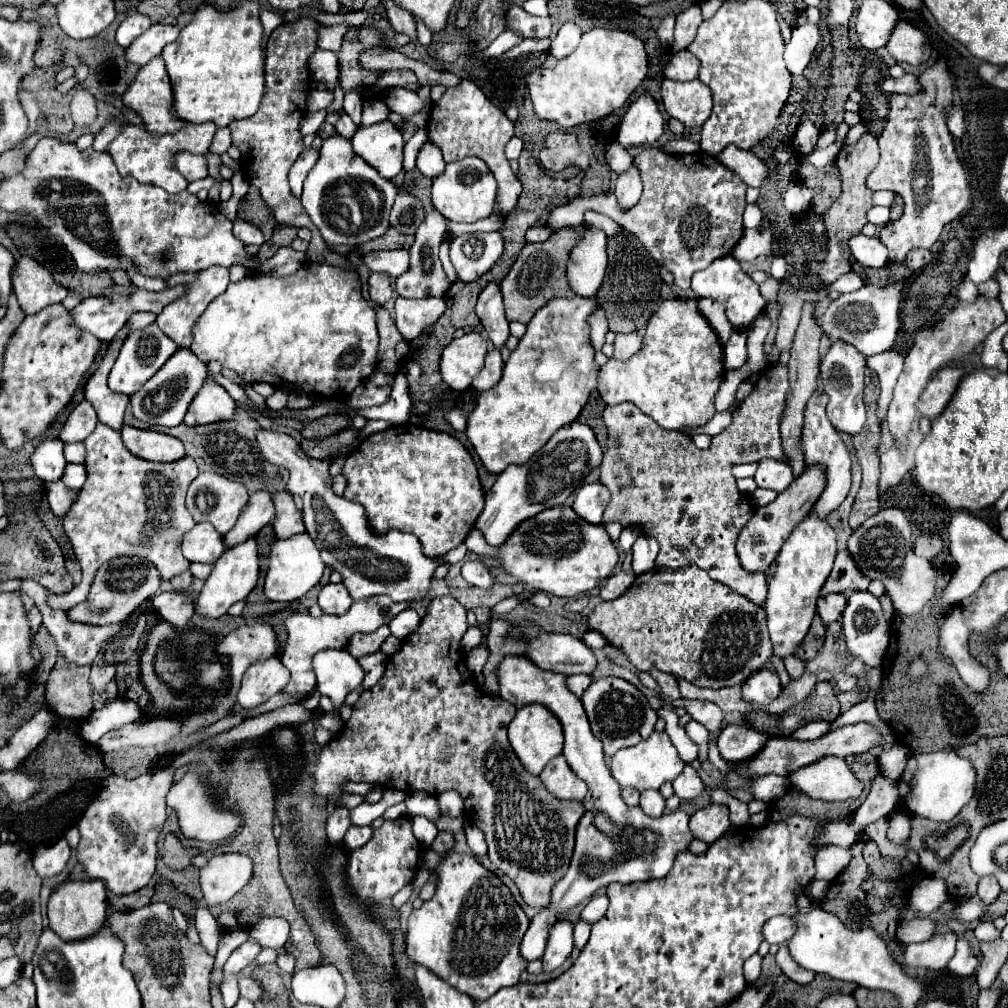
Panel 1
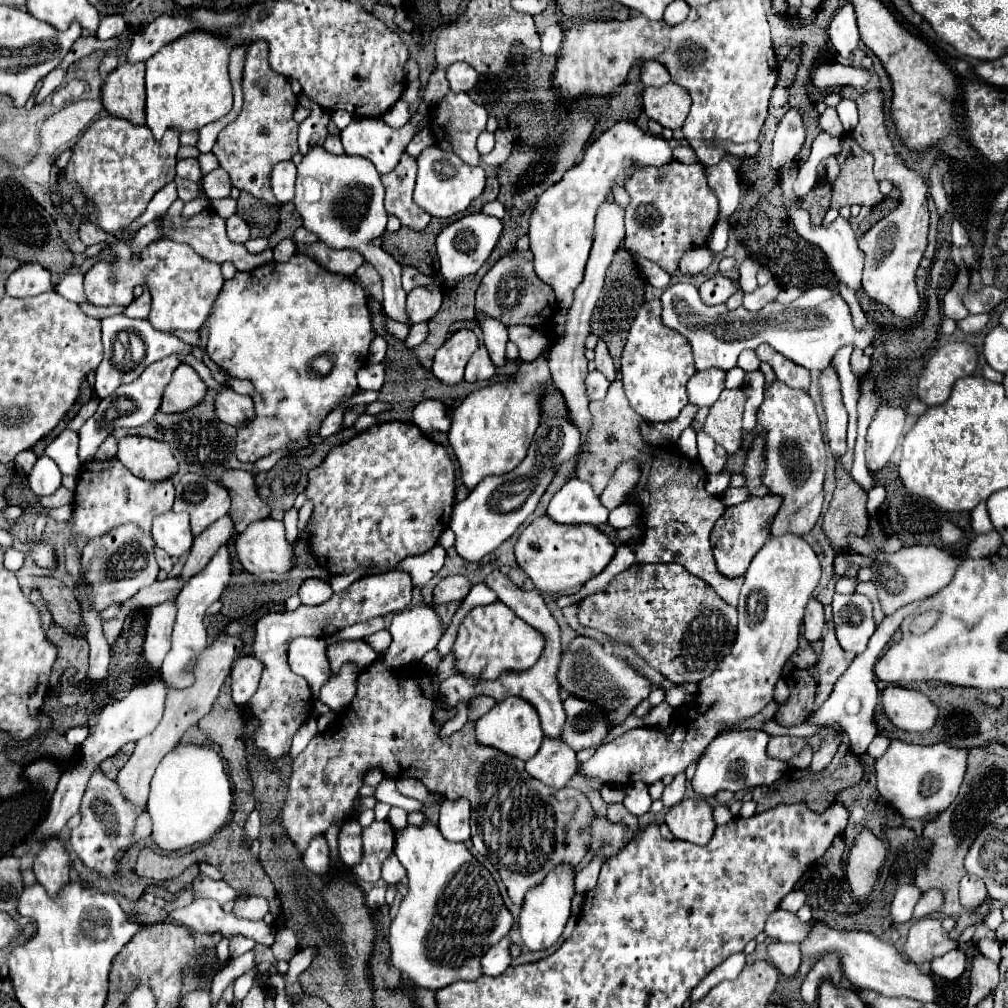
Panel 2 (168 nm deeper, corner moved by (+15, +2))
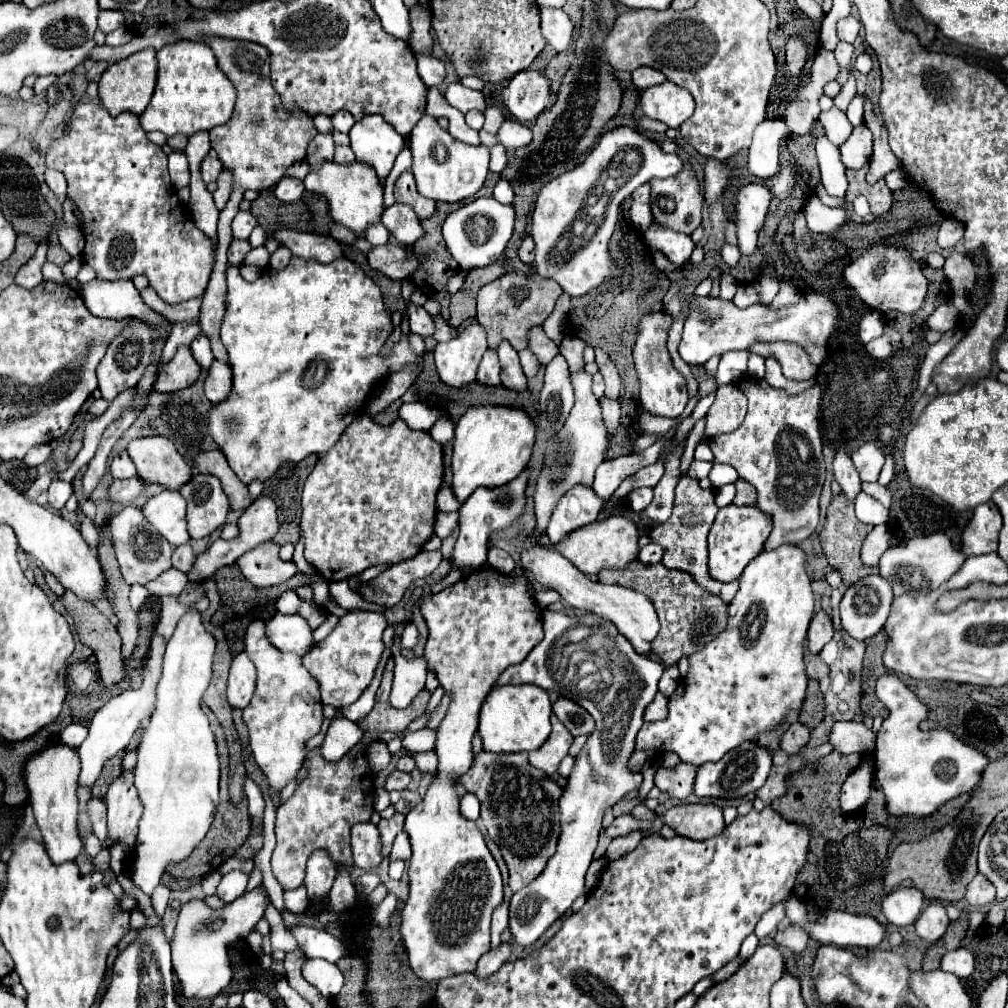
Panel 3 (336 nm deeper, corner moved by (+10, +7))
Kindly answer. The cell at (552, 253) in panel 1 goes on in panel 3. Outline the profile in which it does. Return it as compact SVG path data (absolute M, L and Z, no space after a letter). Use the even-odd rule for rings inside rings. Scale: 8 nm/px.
M530 265L530 273L508 271L502 277L498 277L496 281L484 285L478 291L478 315L476 315L476 319L488 333L488 345L492 349L496 349L498 343L502 339L506 339L506 341L510 341L510 345L516 351L526 349L528 347L528 339L526 339L528 327L542 325L544 319L554 311L554 305L556 305L560 295L562 295L560 285L554 283L552 279L538 275L534 265Z

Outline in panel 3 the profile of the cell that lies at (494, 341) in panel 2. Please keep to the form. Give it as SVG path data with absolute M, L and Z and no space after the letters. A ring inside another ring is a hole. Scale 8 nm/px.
M502 341L502 343L498 345L496 353L498 353L498 357L500 357L500 367L502 367L502 373L500 373L502 385L508 387L508 389L516 389L516 391L526 389L526 375L524 375L524 371L522 371L520 361L518 361L516 349L514 349L510 343Z

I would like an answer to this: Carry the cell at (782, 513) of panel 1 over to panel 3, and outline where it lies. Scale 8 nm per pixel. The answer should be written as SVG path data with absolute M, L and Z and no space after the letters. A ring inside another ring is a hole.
M728 505L716 515L716 521L708 535L708 555L710 555L710 575L718 581L734 581L742 575L744 567L764 549L764 541L772 531L772 517L760 511L756 505Z

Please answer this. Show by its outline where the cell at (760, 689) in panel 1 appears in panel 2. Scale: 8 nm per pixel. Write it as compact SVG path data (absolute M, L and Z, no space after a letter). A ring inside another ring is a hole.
M785 534L771 538L755 554L743 578L735 642L713 674L697 684L699 692L695 704L689 704L681 720L671 720L667 728L633 728L613 742L603 744L593 758L581 764L577 774L581 772L585 778L599 778L605 784L623 784L625 778L629 782L653 784L665 774L677 776L685 772L691 762L699 762L709 742L713 742L727 726L737 726L759 714L773 700L783 666L797 650L805 606L819 584L821 564L803 538Z

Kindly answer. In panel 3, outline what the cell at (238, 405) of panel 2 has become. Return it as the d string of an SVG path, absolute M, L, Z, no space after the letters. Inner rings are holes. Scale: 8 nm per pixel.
M214 361L214 369L208 371L204 391L206 391L206 397L212 405L220 405L222 401L226 401L226 397L230 397L230 391L232 391L230 367L220 361Z

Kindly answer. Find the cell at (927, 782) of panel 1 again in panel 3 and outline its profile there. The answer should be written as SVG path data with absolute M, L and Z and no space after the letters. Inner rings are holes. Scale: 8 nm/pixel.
M886 673L878 679L876 697L889 711L876 737L874 761L876 779L886 795L890 813L928 817L942 803L974 789L982 777L982 769L988 765L988 759L980 751L958 741L947 729L920 731L919 723L928 717L928 707L896 675Z

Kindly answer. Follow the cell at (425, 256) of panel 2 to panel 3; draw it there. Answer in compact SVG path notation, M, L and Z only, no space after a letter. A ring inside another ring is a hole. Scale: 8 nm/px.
M489 172L487 179L483 185L483 187L476 193L474 196L470 196L462 201L454 203L454 205L446 205L446 203L438 203L438 207L436 207L436 211L434 211L434 215L430 217L430 219L424 219L422 221L422 227L424 227L424 235L412 245L412 253L416 255L416 259L418 259L418 269L412 273L412 275L408 275L408 279L426 295L426 297L430 297L430 299L436 299L438 303L440 303L440 307L442 307L442 311L440 311L440 315L444 317L444 313L448 313L448 305L450 305L450 295L446 295L446 281L454 275L454 273L458 273L458 265L454 265L454 261L452 261L452 257L446 253L446 245L442 247L442 223L446 221L446 217L452 213L452 211L456 211L456 209L460 209L463 205L474 201L475 199L482 196L492 196L493 188L496 185L496 182L499 180L499 174Z

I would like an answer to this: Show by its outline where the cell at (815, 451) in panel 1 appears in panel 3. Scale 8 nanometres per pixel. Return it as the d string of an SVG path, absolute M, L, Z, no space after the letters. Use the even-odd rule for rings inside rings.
M750 377L740 387L748 397L748 415L734 433L710 439L710 449L718 463L732 465L742 479L756 487L756 505L772 515L774 529L764 549L774 549L784 543L798 545L814 533L820 521L818 499L826 477L818 419L820 387L814 383L798 395L790 395L784 389L768 385L764 379Z

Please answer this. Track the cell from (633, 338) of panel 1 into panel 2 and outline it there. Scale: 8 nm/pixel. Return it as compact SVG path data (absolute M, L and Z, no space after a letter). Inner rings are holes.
M597 342L595 346L595 364L597 364L597 370L603 372L607 376L609 382L615 380L617 376L617 370L615 370L615 364L613 364L613 358L609 356L609 350L607 350L607 344L605 342Z

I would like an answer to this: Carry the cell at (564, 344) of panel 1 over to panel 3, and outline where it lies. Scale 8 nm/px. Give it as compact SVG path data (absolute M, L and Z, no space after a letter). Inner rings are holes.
M472 405L456 423L452 455L452 489L458 501L466 501L478 487L500 487L528 465L536 427L528 413L504 405Z

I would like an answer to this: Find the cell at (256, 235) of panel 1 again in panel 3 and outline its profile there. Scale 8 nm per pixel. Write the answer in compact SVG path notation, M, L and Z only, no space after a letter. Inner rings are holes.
M238 211L234 221L232 221L232 235L234 235L234 239L248 239L256 225L258 225L256 217L250 211Z

